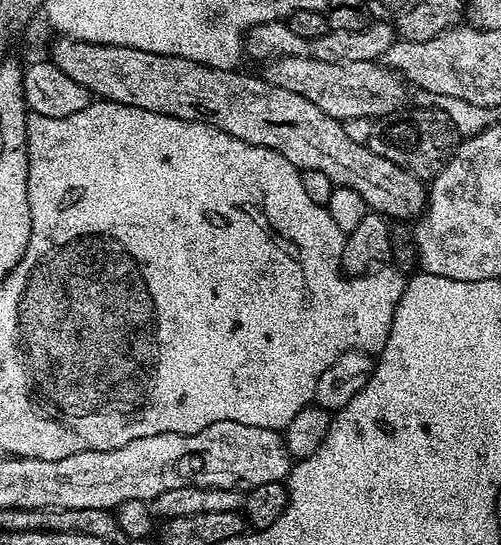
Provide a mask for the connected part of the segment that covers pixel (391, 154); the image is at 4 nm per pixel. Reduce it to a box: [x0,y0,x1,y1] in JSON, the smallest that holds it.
[370,106,458,178]

